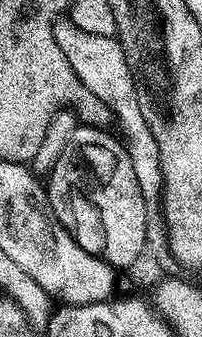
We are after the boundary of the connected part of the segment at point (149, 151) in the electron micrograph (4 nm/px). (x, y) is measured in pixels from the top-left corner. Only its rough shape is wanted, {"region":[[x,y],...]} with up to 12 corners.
{"region":[[54,20],[84,89],[114,115],[140,193],[162,193],[160,149],[115,36]]}

